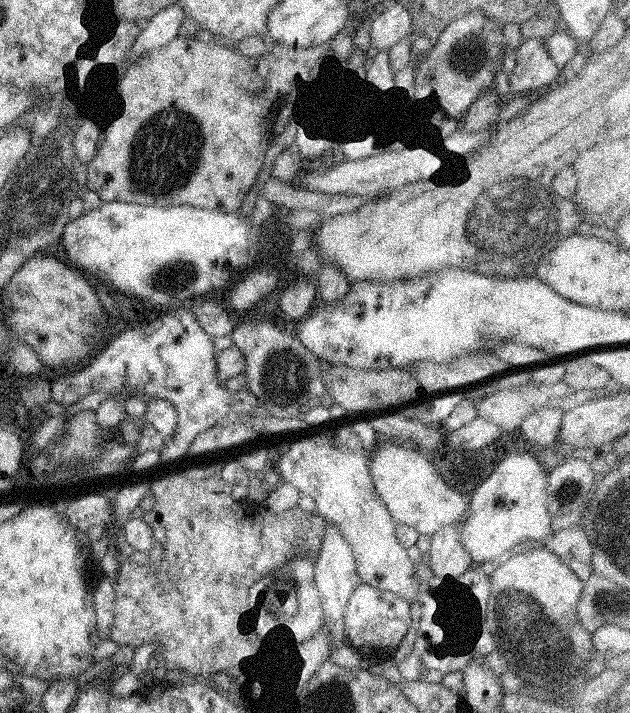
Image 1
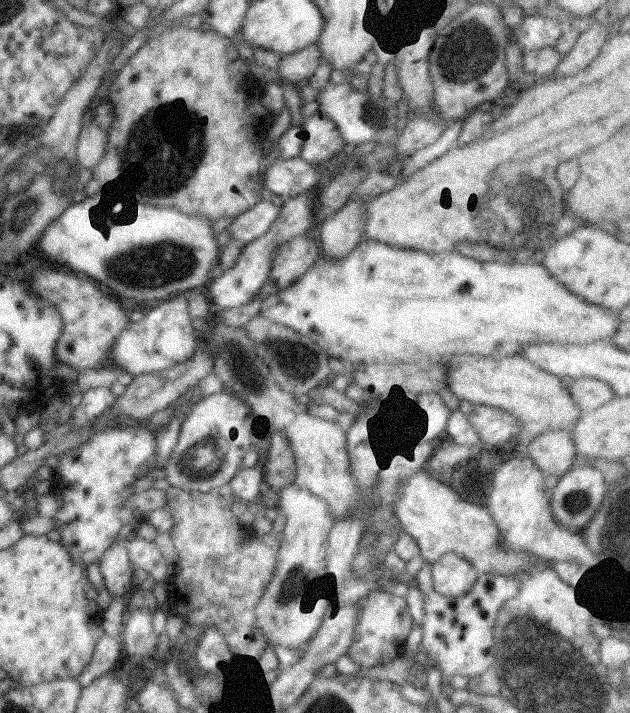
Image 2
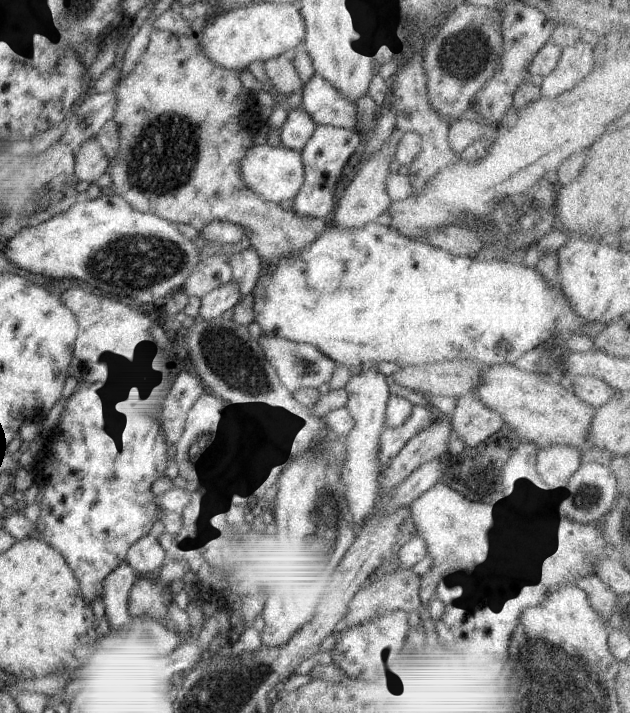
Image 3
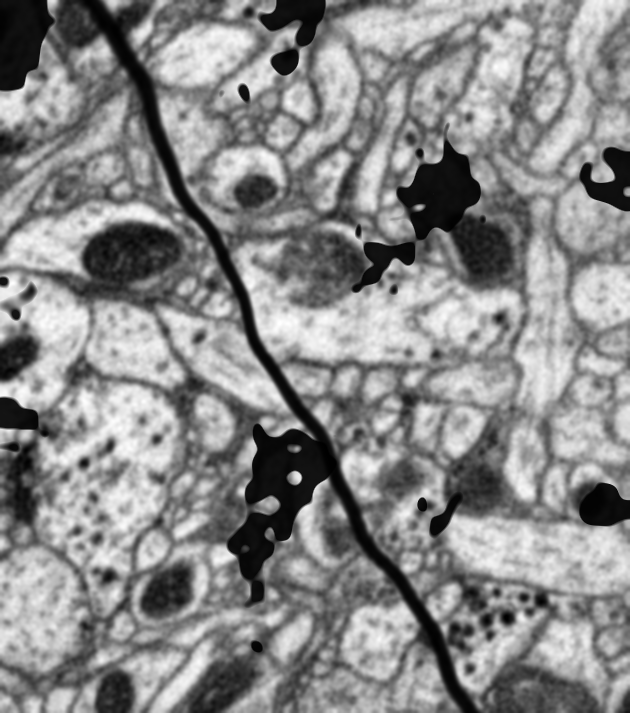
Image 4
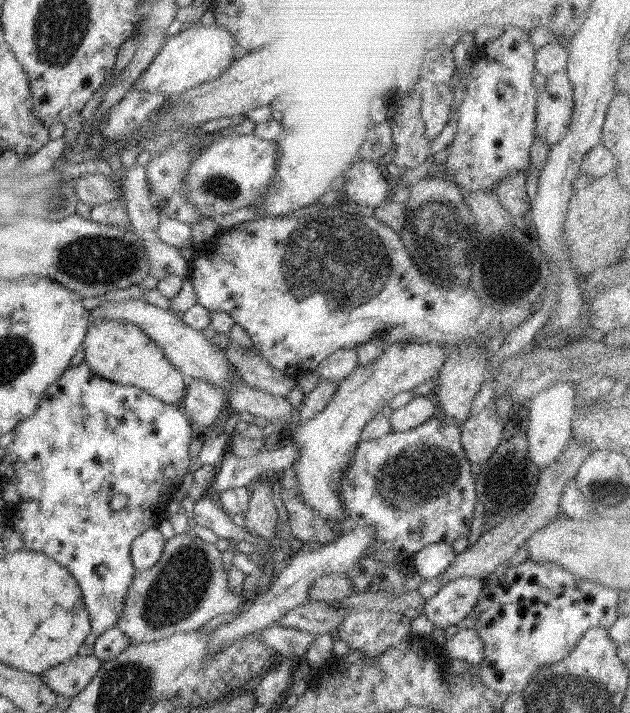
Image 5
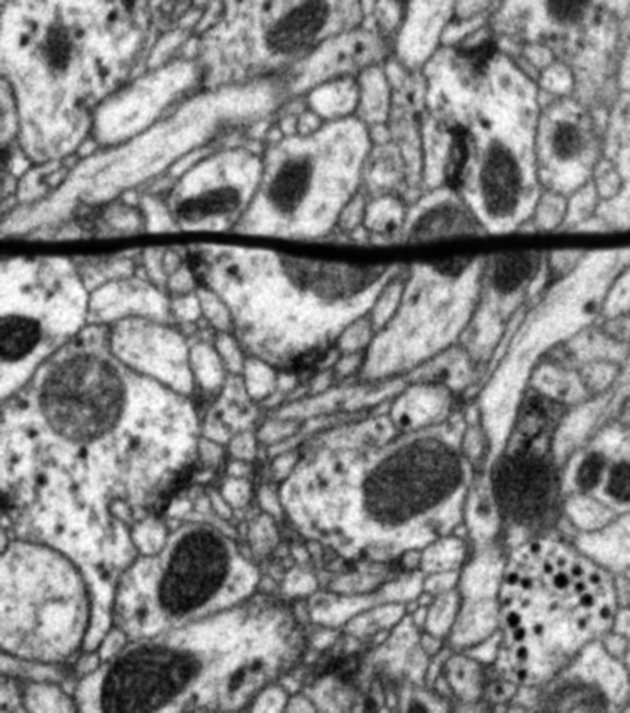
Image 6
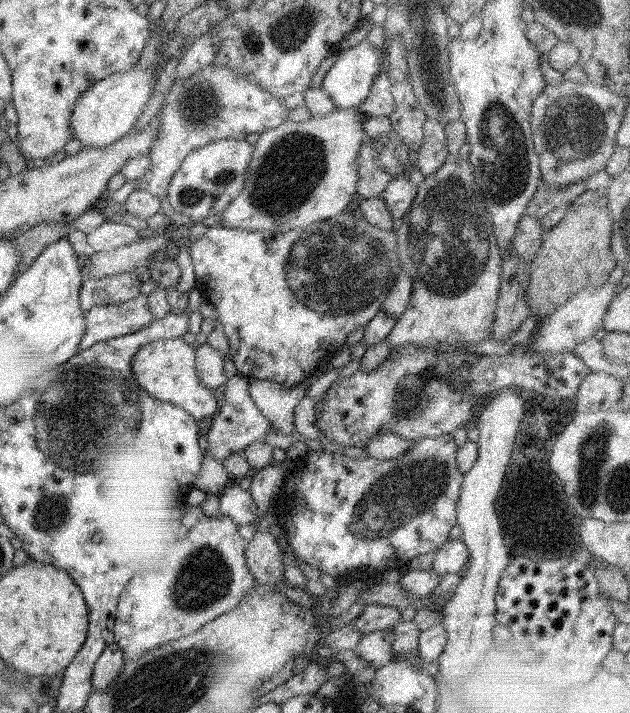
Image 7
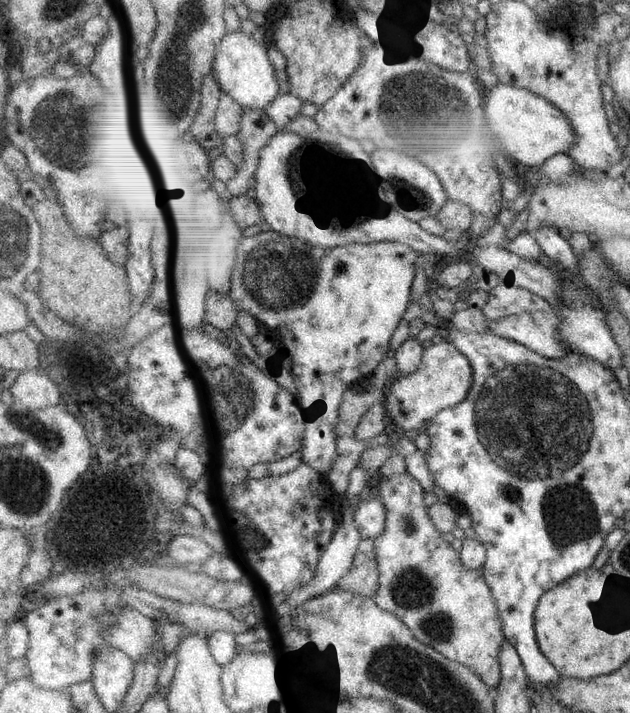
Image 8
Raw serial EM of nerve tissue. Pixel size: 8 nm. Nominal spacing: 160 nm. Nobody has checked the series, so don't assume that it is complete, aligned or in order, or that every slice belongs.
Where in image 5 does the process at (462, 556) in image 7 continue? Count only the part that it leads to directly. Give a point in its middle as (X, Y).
(432, 562)

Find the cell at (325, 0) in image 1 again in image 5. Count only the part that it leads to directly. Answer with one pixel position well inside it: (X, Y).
(197, 55)

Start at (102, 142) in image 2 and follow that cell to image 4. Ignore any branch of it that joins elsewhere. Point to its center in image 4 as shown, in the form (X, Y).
(102, 170)

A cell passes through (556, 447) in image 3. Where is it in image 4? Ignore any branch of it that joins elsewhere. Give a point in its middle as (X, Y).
(554, 492)

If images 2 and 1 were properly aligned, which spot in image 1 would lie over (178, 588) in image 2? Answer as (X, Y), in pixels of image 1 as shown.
(175, 572)

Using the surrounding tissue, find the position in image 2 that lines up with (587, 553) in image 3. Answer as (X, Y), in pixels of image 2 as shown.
(587, 553)

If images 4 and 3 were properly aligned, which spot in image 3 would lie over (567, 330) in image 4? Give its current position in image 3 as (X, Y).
(574, 326)

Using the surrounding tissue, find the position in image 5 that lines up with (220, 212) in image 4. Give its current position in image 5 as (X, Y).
(235, 204)

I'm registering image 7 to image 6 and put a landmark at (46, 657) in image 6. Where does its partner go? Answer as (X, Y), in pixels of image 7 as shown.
(46, 665)

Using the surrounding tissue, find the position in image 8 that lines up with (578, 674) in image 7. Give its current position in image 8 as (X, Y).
(64, 670)

